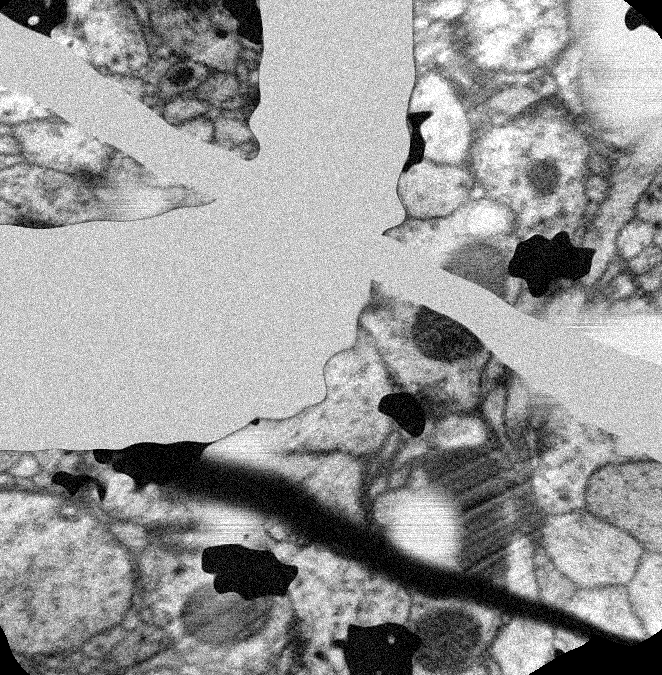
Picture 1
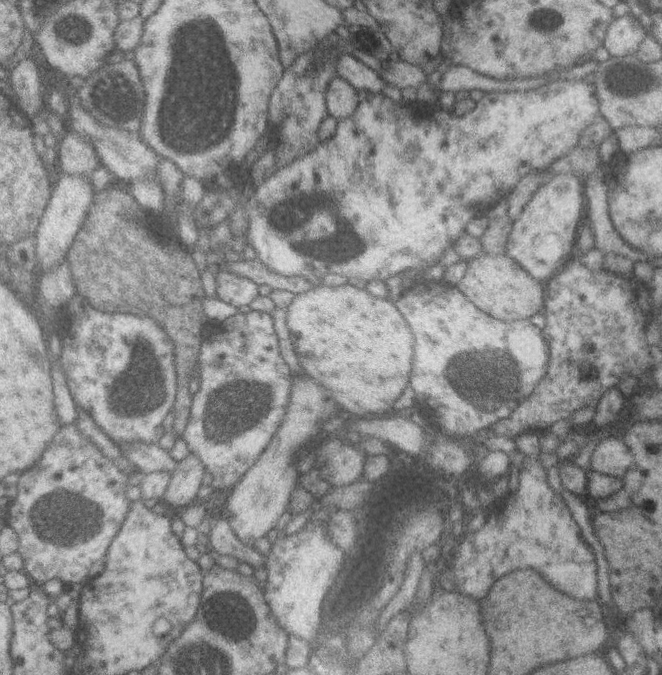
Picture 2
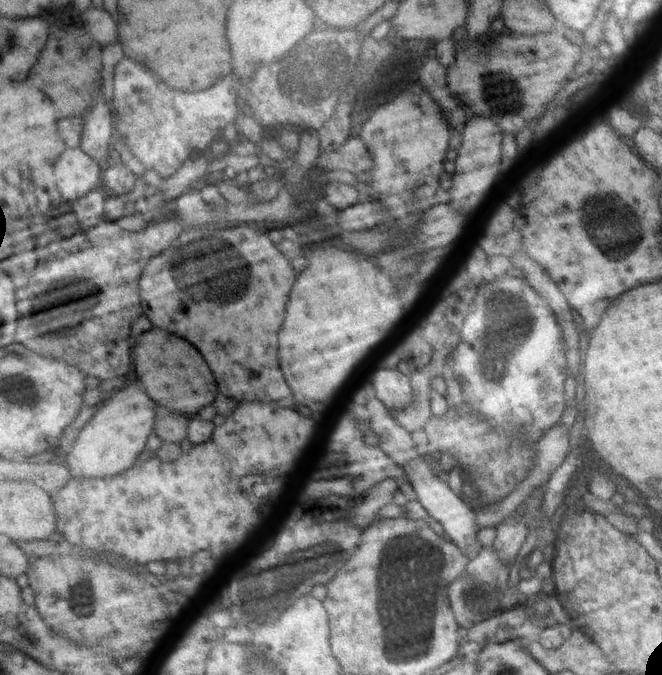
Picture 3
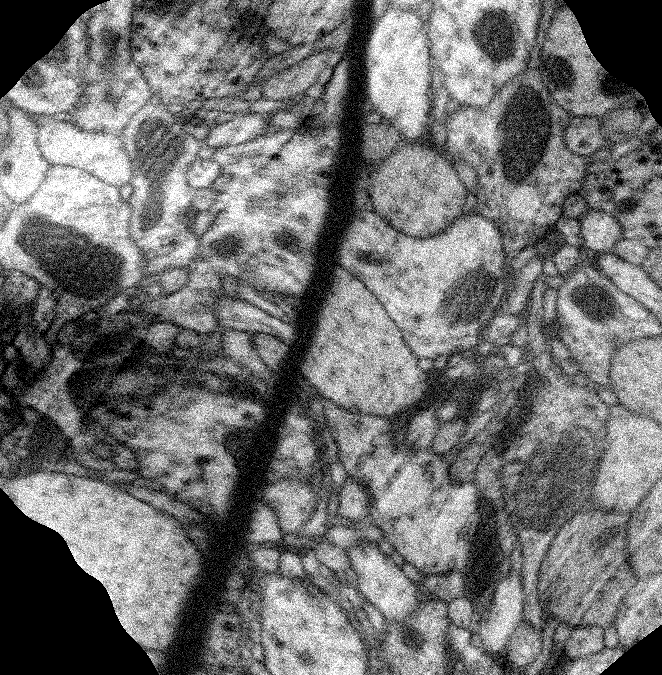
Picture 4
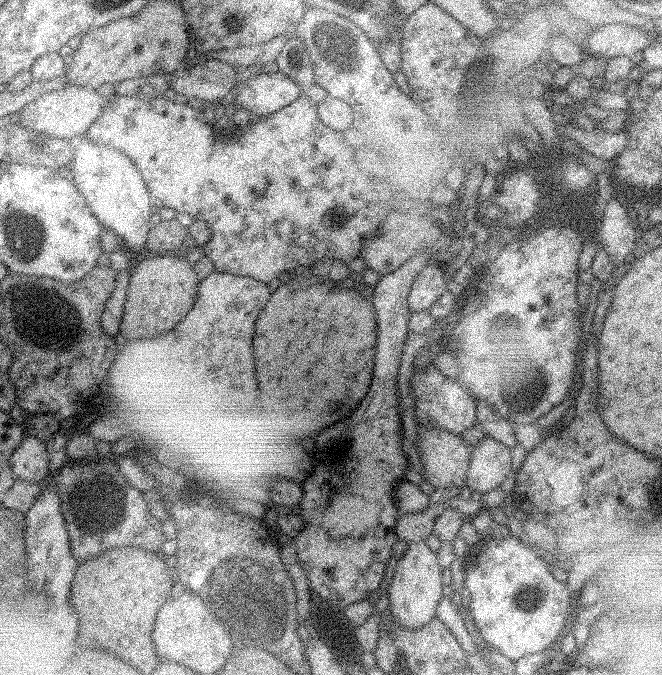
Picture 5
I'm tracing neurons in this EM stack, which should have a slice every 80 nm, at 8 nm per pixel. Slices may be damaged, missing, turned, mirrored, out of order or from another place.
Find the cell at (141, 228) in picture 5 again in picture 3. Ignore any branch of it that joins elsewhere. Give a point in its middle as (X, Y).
(108, 445)

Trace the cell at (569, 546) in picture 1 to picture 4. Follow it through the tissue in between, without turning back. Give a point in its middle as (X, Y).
(636, 458)

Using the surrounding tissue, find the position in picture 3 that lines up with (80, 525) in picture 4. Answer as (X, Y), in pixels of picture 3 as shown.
(637, 419)

